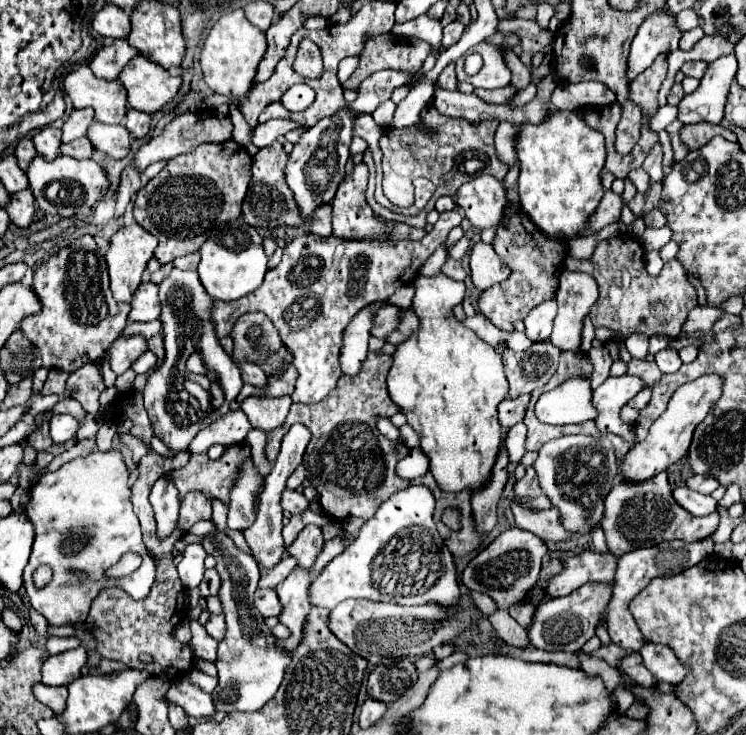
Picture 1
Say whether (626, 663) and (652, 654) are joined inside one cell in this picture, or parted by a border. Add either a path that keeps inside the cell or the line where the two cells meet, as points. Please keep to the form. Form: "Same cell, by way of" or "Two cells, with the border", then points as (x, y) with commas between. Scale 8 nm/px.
Two cells, with the border (640, 653), (643, 659), (643, 664), (645, 664), (647, 670), (650, 670), (657, 677), (658, 681)

